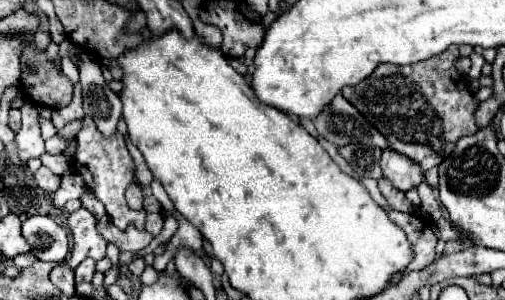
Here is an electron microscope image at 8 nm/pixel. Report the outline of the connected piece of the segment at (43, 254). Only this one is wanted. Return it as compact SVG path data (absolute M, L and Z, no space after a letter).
M31 216L23 222L23 236L31 244L31 252L45 262L59 262L69 252L67 230L47 216Z

